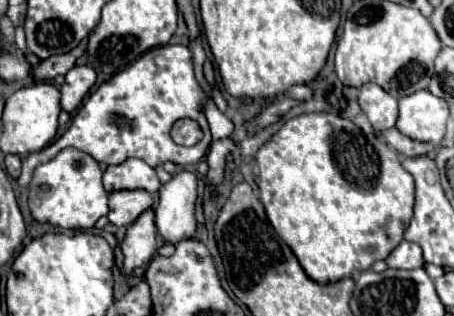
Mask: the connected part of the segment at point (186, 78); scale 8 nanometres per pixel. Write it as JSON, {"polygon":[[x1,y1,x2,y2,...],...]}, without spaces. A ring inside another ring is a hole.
{"polygon":[[182,44,157,46,137,58,123,72,105,80,75,112,75,118,71,120,71,126,65,130,63,136,23,160,23,170,17,182,19,186,27,188,35,166,51,160,57,152,69,146,75,146,91,154,97,162,105,164,121,164,131,156,145,160,153,168,163,166,165,162,175,162,179,166,197,164,207,154,211,144,211,130,205,120,205,114,201,112,201,102,203,92,193,76,190,48],[187,116,199,120,205,132,203,140,191,148,177,146,169,136,171,124]]}

